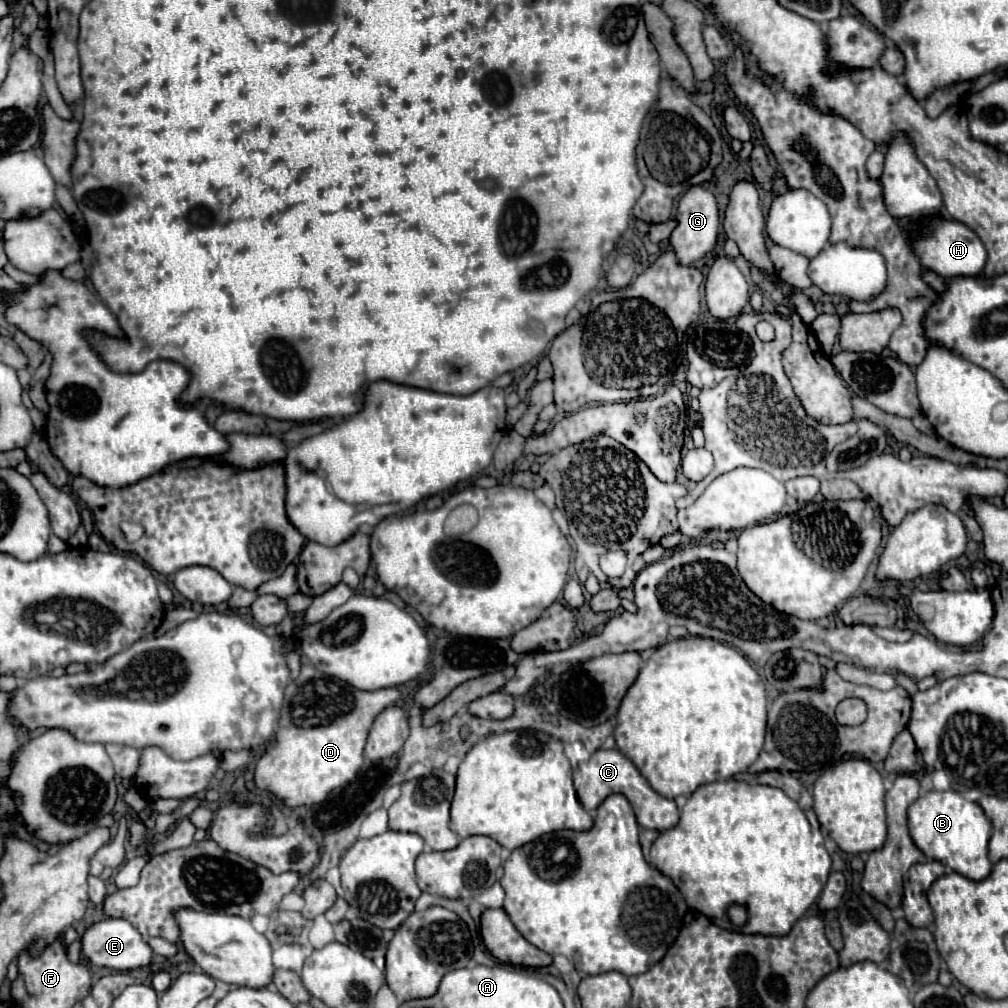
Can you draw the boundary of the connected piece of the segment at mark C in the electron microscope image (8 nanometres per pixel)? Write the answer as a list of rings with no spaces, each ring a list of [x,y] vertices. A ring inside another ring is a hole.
[[[599,749],[597,753],[591,755],[591,759],[587,763],[581,763],[577,767],[577,773],[573,775],[575,781],[575,791],[577,797],[581,801],[581,805],[587,811],[593,811],[601,805],[601,801],[611,795],[611,793],[621,793],[629,799],[629,803],[633,805],[633,811],[637,815],[637,823],[645,829],[655,829],[655,831],[667,831],[671,827],[677,825],[679,821],[679,809],[675,805],[673,799],[661,797],[657,791],[651,789],[651,785],[647,783],[647,779],[639,773],[639,769],[633,765],[633,761],[629,761],[623,753],[619,753],[617,749],[605,751]]]

